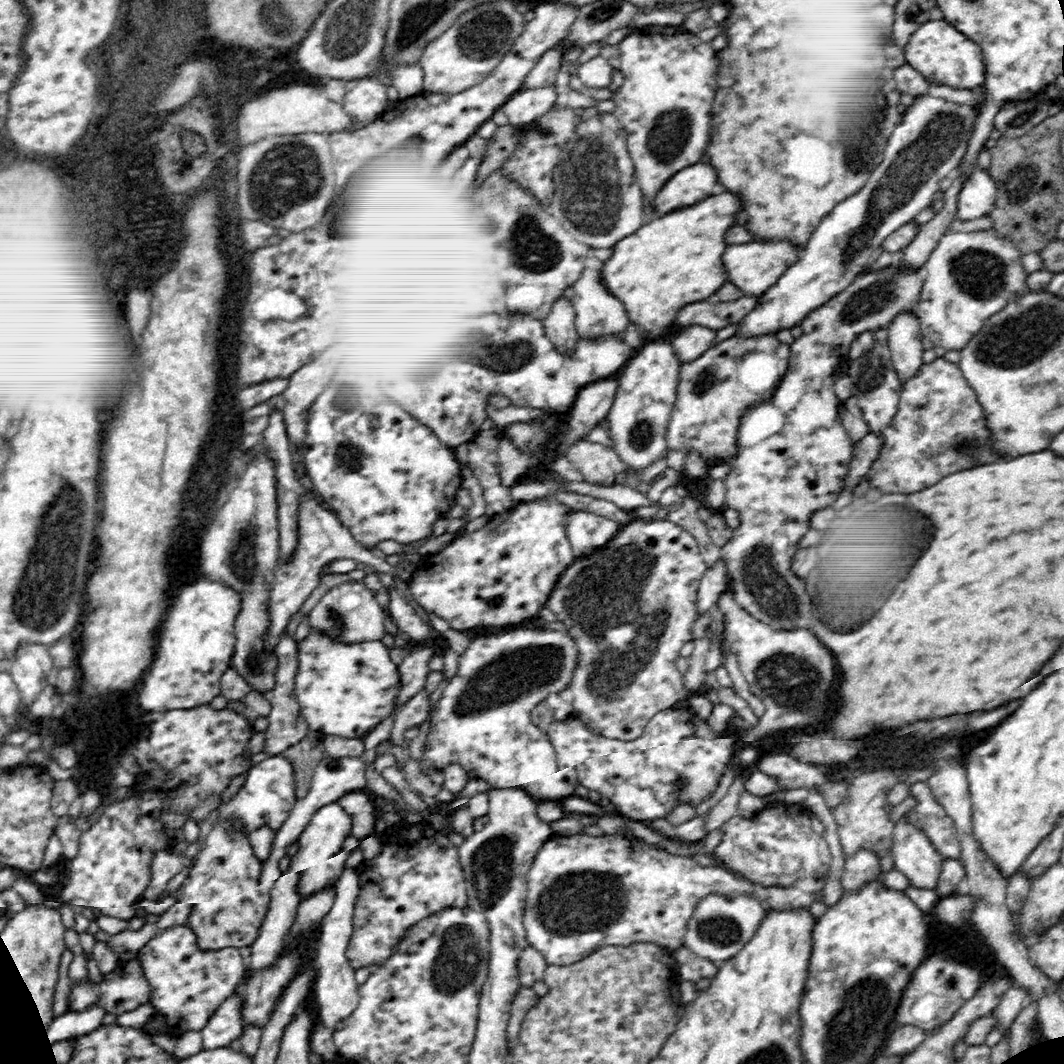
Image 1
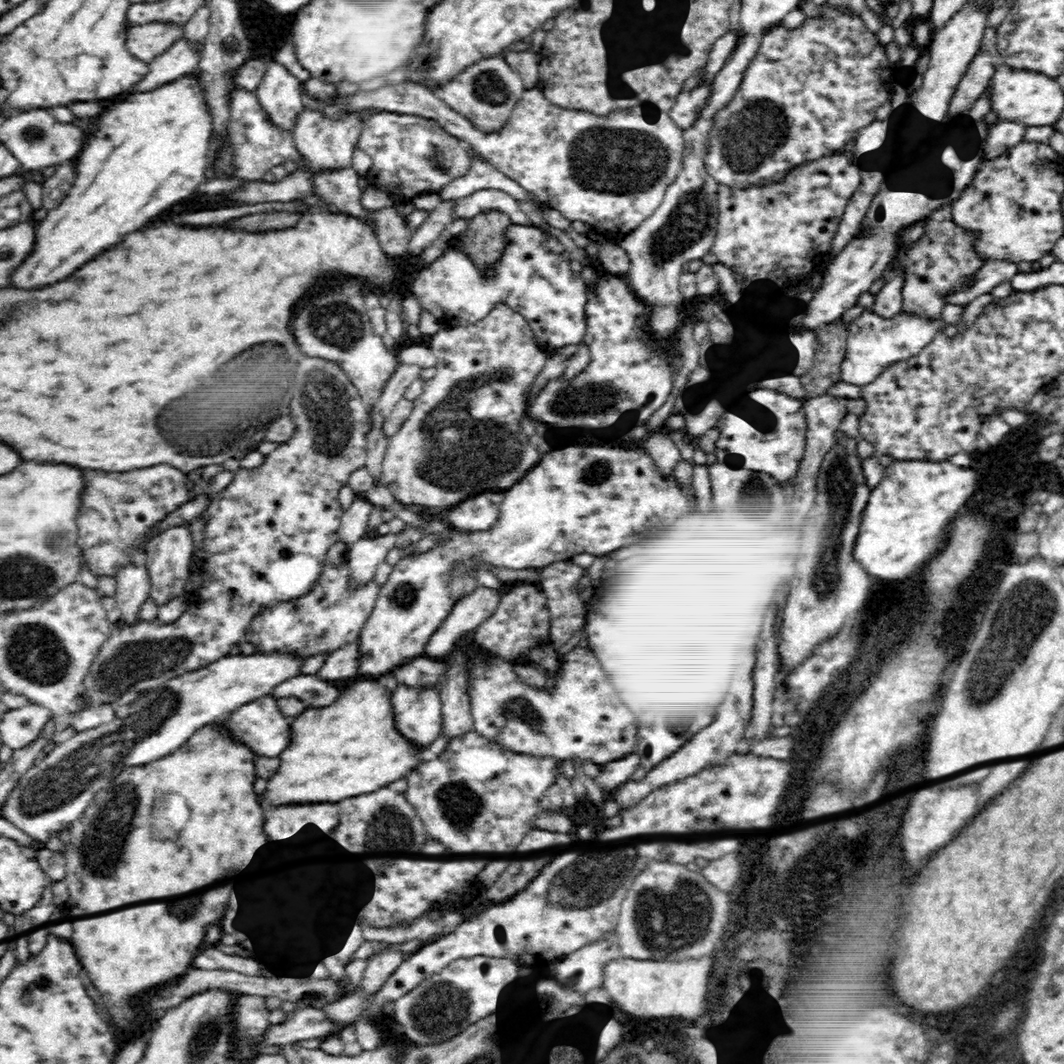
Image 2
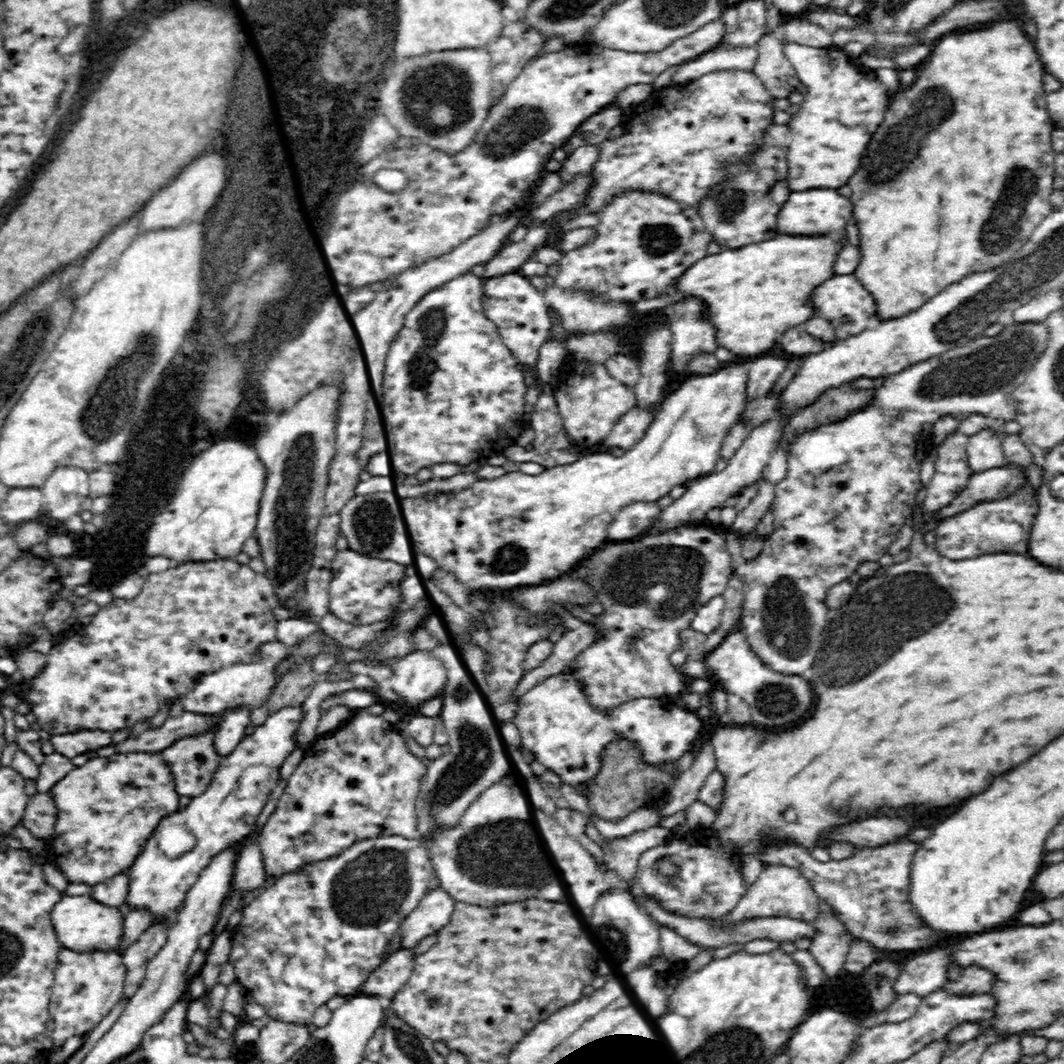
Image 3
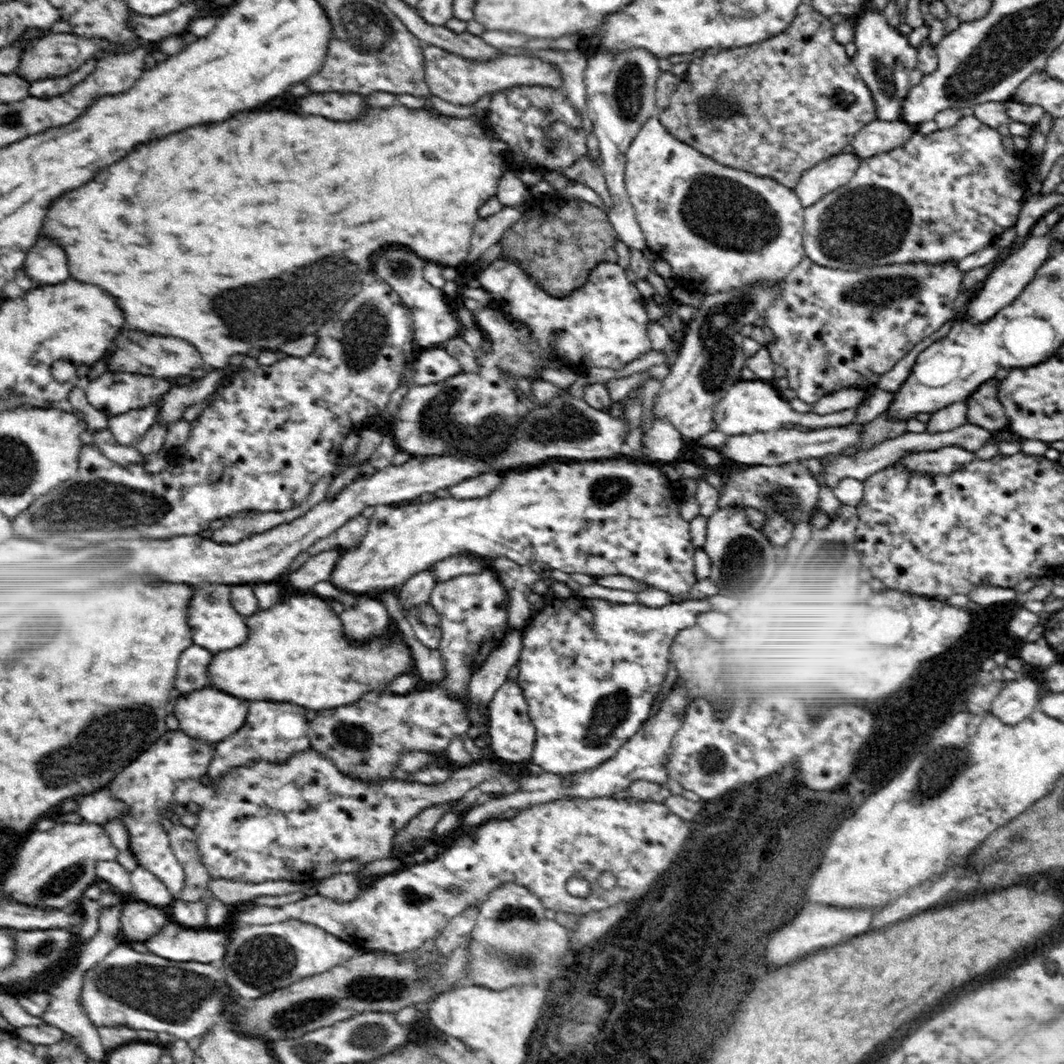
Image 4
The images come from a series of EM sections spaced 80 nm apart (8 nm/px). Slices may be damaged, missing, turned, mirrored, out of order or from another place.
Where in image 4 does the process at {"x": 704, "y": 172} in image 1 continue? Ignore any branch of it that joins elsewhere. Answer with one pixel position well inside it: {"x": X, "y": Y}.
{"x": 209, "y": 714}

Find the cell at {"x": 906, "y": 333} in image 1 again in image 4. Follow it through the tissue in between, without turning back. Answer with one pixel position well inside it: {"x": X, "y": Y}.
{"x": 128, "y": 430}

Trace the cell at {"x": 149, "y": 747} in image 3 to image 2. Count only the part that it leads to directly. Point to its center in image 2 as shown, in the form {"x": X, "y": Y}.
{"x": 996, "y": 272}

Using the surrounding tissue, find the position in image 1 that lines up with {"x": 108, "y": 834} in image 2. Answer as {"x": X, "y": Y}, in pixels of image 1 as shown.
{"x": 863, "y": 124}

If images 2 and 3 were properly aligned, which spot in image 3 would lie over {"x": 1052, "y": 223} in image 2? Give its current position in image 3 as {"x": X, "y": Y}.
{"x": 71, "y": 796}

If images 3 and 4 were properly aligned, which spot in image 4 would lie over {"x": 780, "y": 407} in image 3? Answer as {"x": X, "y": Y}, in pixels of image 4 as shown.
{"x": 299, "y": 541}

